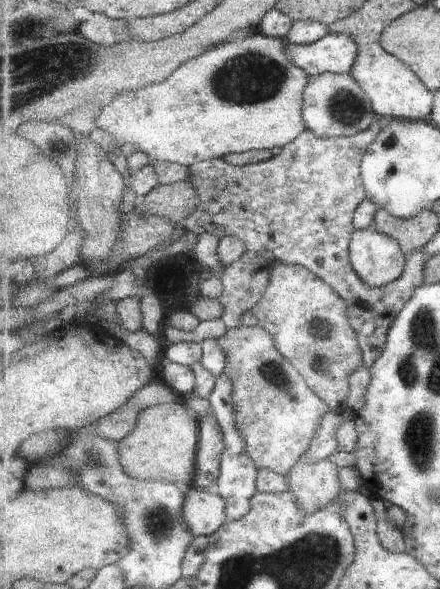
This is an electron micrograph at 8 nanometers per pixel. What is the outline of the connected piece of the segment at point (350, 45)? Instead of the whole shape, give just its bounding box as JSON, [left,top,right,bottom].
[290,33,358,78]

